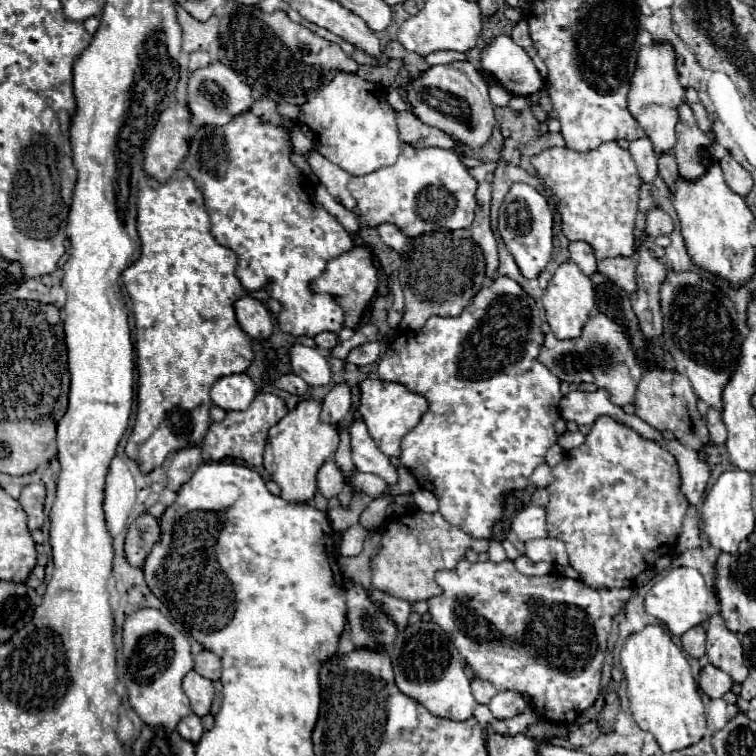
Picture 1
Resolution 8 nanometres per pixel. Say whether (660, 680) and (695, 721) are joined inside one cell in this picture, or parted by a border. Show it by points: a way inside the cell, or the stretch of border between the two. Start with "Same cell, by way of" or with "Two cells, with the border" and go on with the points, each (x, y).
Same cell, by way of (678, 701)

